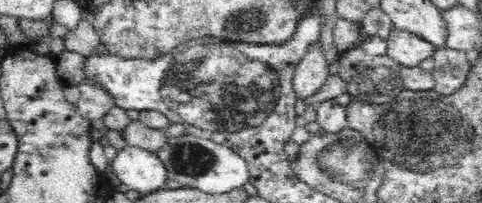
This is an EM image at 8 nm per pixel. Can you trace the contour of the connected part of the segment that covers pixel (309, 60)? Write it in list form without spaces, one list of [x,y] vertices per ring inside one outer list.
[[[314,45],[301,57],[294,71],[292,83],[296,99],[310,99],[329,76],[328,59],[322,46]]]

